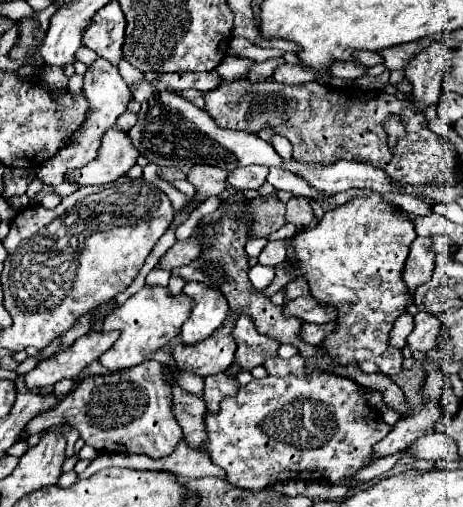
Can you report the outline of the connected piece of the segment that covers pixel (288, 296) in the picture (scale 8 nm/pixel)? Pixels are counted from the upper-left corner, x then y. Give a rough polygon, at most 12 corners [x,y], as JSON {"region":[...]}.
{"region":[[299,275],[285,285],[283,315],[329,323],[335,309],[315,303]]}

